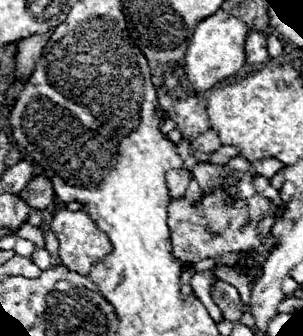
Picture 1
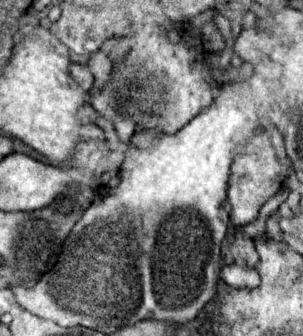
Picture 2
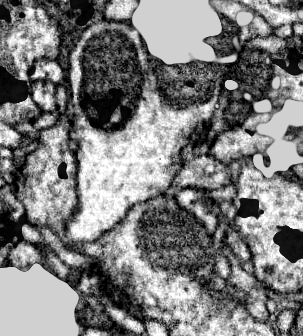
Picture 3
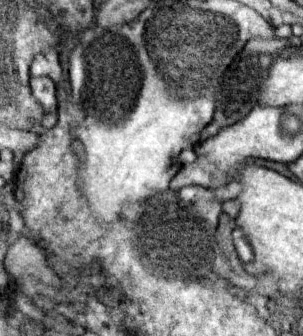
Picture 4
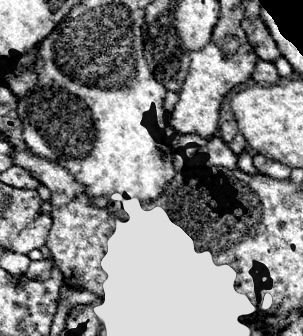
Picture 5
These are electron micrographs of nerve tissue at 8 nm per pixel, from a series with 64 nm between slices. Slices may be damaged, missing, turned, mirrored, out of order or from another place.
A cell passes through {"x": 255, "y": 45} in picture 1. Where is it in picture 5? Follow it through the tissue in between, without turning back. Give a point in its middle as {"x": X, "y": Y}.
{"x": 264, "y": 71}

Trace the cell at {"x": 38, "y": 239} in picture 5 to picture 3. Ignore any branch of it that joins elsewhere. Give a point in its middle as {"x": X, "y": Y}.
{"x": 1, "y": 135}

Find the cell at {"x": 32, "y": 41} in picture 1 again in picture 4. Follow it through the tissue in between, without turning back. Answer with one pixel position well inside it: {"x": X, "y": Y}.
{"x": 121, "y": 9}

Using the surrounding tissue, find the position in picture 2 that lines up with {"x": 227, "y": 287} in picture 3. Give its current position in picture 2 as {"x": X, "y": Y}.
{"x": 95, "y": 39}

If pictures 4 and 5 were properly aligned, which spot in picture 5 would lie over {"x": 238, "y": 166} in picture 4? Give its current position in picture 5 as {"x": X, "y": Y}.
{"x": 216, "y": 110}

